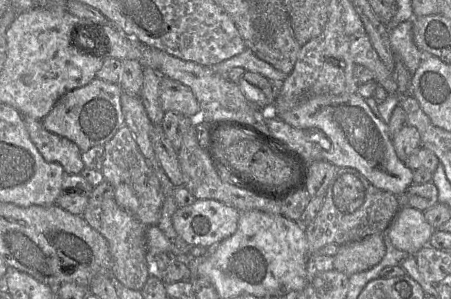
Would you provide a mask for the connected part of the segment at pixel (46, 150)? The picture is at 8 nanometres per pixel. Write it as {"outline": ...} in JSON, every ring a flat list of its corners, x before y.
{"outline":[[22,116,31,141,45,161,59,163,66,174,80,174,85,168,79,147,65,137,47,131,42,120]]}

